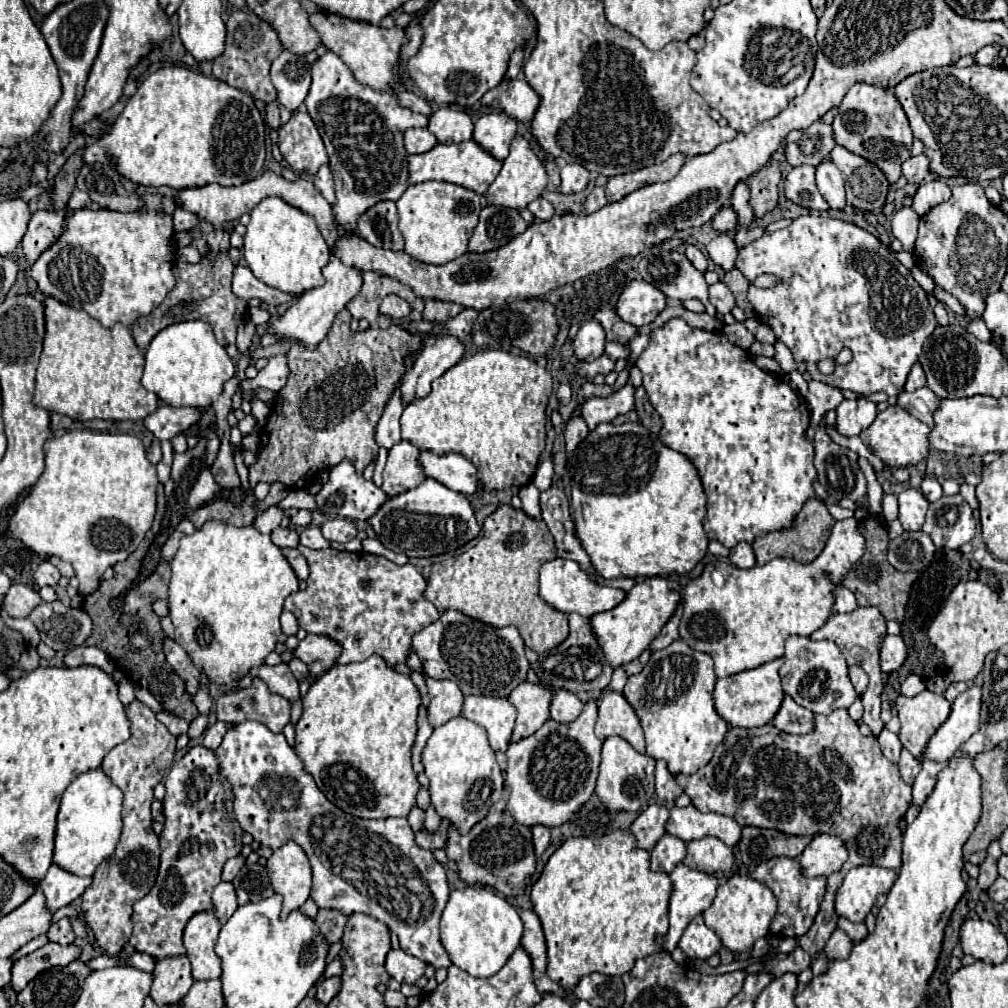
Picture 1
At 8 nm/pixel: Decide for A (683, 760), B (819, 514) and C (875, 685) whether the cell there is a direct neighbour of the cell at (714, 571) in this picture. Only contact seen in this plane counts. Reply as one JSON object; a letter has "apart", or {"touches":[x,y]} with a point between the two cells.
{"A":{"touches":[703,652]},"B":{"touches":[799,560]},"C":{"touches":[823,625]}}

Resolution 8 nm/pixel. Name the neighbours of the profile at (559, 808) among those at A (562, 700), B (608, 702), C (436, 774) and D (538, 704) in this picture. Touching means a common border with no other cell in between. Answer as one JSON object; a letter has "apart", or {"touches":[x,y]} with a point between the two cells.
{"A":{"touches":[572,720]},"B":{"touches":[595,721]},"C":{"touches":[503,781]},"D":{"touches":[532,732]}}

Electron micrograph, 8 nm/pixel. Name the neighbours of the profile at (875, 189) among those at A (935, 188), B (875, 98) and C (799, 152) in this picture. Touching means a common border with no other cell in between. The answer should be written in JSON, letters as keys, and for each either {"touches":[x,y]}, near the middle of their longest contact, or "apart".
{"A":"apart","B":{"touches":[867,160]},"C":{"touches":[831,151]}}

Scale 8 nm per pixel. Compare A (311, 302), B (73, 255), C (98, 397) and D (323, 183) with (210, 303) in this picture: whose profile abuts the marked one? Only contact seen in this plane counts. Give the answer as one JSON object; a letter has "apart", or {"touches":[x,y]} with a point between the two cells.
{"A":"apart","B":{"touches":[162,300]},"C":{"touches":[135,341]},"D":"apart"}

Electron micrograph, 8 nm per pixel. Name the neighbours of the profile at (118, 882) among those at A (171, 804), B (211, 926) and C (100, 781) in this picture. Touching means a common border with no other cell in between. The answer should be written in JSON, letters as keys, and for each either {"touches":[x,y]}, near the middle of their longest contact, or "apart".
{"A":{"touches":[149,889]},"B":"apart","C":{"touches":[121,815]}}

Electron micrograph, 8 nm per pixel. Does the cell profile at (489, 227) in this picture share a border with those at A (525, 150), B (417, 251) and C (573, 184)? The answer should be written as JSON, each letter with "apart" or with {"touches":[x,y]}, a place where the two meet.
{"A":{"touches":[501,206]},"B":{"touches":[475,227]},"C":"apart"}

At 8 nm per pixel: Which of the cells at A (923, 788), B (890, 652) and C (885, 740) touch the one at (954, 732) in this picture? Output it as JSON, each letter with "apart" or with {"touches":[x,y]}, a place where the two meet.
{"A":{"touches":[936,761]},"B":"apart","C":"apart"}

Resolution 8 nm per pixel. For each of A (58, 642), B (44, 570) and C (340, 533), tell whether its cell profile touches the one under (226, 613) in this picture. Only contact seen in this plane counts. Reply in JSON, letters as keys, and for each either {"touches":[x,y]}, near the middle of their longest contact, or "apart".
{"A":"apart","B":"apart","C":"apart"}

